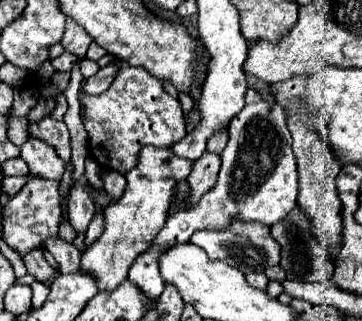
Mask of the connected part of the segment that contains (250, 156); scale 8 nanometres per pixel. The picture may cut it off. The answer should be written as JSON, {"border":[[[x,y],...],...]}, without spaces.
{"border":[[[259,101],[245,105],[229,123],[229,143],[223,149],[223,165],[219,179],[197,205],[183,209],[167,219],[165,227],[155,237],[155,245],[183,243],[199,229],[227,229],[235,219],[275,225],[285,219],[297,205],[297,165],[291,151],[291,133],[285,123],[285,113],[279,105]]]}

